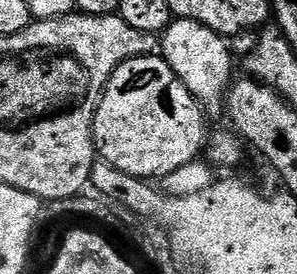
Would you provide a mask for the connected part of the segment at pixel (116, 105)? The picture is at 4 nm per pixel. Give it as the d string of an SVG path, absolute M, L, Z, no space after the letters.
M161 55L125 60L106 84L94 119L94 150L129 176L170 176L203 155L208 117Z

